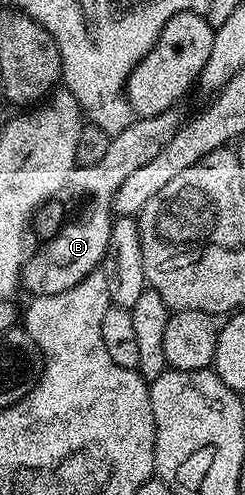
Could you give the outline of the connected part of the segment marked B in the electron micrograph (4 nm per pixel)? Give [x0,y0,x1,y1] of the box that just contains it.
[21,107,181,297]

